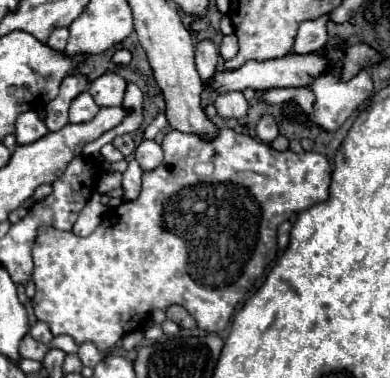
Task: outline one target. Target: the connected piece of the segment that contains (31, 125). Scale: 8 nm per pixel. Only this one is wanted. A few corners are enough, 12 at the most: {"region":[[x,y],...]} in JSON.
{"region":[[34,110],[16,118],[16,142],[32,144],[50,130]]}

